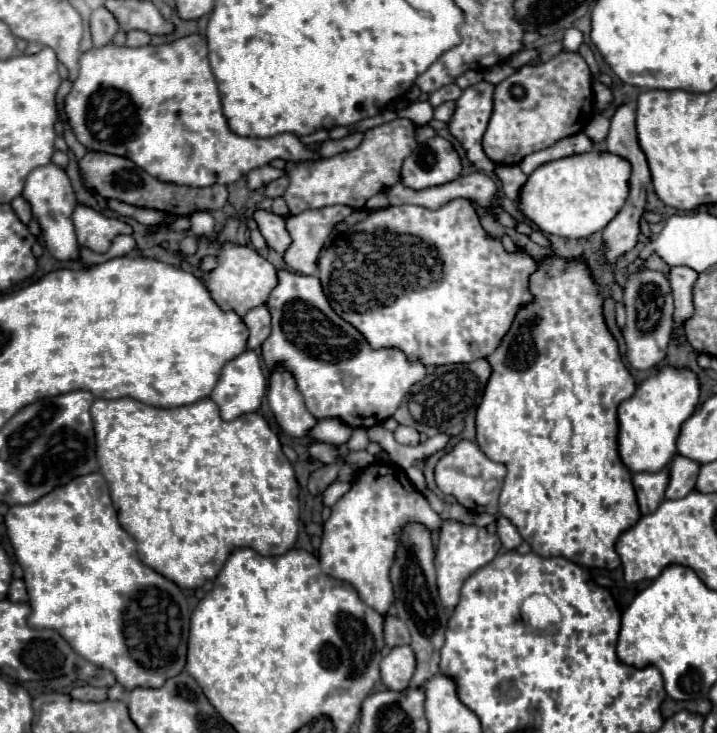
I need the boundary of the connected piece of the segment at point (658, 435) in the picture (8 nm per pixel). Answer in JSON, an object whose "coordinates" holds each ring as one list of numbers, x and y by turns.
{"coordinates":[[666,366,646,378,630,396,618,406,618,452,630,472,660,472,676,454,676,438,682,422,694,412,700,388,698,378,690,370]]}

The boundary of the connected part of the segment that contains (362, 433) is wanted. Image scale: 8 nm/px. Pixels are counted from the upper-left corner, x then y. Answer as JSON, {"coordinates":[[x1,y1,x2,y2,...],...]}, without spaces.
{"coordinates":[[354,428,352,430,352,436,348,440,348,448,350,450,364,450,368,444,368,436,366,436,366,430,364,428]]}

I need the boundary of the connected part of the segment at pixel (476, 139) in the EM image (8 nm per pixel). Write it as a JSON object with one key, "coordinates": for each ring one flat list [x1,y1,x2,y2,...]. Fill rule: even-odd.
{"coordinates":[[478,82,462,92,456,100,456,112,448,122,450,134,462,144,466,158,482,172,492,172,494,162,482,150,482,136,486,132,492,114,492,92,494,86]]}

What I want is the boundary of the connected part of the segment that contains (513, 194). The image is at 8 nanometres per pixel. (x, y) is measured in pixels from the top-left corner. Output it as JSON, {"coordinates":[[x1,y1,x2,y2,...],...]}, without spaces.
{"coordinates":[[518,164,514,166,496,166,494,174,500,178,502,182,502,190,510,200,518,198,518,188,526,182,526,174,520,170]]}

